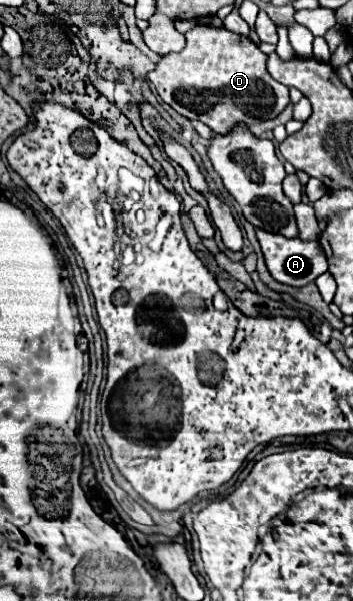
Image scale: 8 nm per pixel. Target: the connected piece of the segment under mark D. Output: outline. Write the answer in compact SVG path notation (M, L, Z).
M196 25L186 33L186 47L180 53L170 53L162 57L154 71L148 73L150 83L156 87L162 101L166 101L174 111L188 119L196 119L206 123L214 133L228 133L234 123L254 125L266 119L274 119L282 113L282 109L290 103L288 87L270 77L266 69L268 55L258 49L248 37L236 35L224 27L214 29L208 25Z

